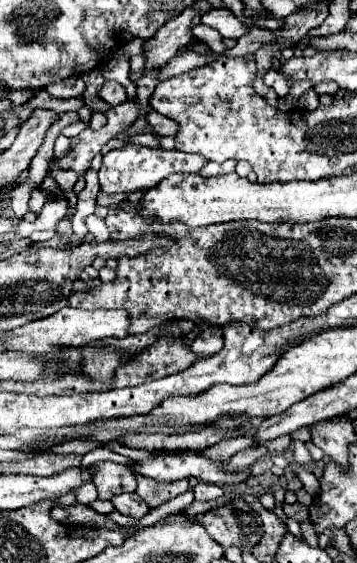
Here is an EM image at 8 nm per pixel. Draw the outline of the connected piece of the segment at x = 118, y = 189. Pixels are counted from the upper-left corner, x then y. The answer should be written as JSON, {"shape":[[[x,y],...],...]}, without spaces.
{"shape":[[[128,143],[122,149],[114,149],[114,159],[104,157],[102,167],[98,171],[100,175],[100,193],[104,195],[118,195],[118,193],[130,193],[138,189],[150,189],[158,185],[162,179],[166,179],[172,173],[198,173],[208,161],[198,155],[188,155],[182,151],[166,151],[166,149],[150,149],[144,145]]]}

